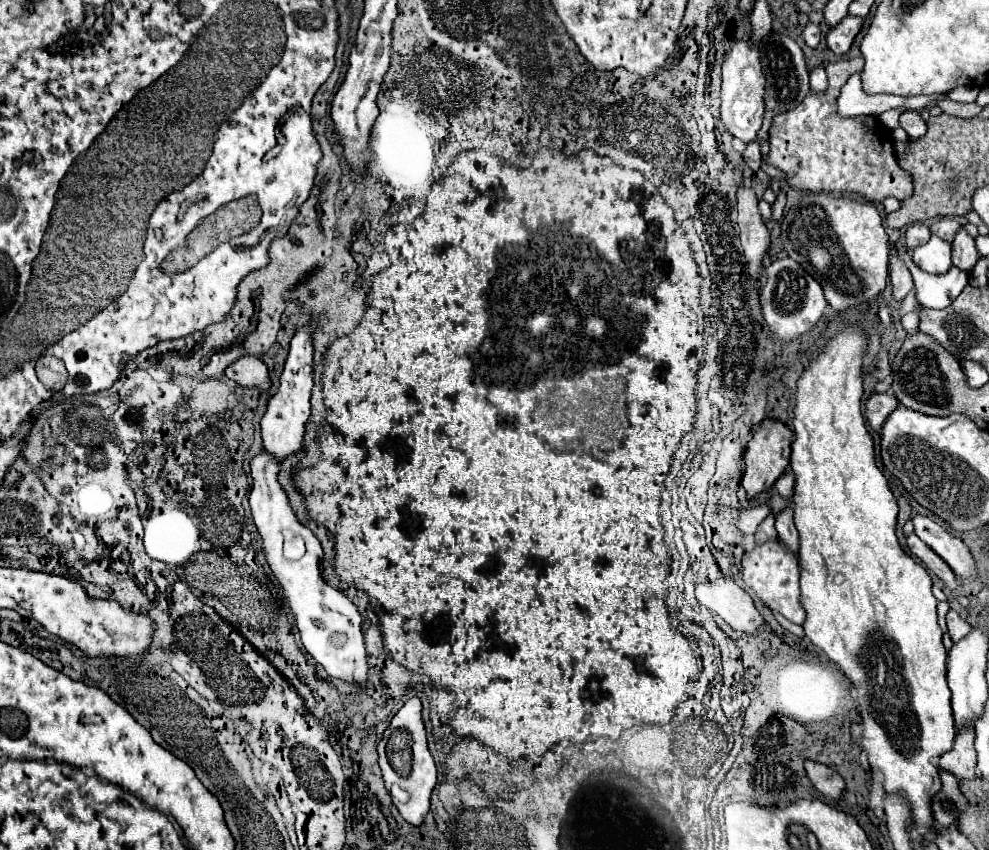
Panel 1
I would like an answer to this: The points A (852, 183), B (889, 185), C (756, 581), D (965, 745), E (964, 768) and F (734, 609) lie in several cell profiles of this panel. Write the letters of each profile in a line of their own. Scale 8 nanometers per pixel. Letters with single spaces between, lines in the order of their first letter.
A B
C
D E
F

